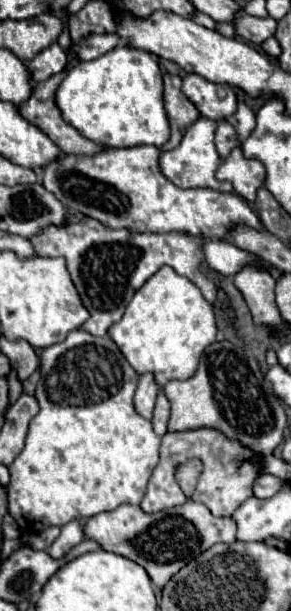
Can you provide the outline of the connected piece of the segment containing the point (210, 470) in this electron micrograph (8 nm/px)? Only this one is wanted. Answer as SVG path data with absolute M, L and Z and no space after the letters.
M201 427L201 429L191 429L191 431L181 431L181 433L165 433L163 435L163 445L161 445L161 459L149 479L147 493L141 501L141 509L145 513L157 513L175 505L181 505L187 501L185 493L181 491L175 471L179 465L199 459L203 463L203 469L199 473L197 487L191 495L193 501L199 501L209 507L209 511L217 517L231 517L233 511L245 503L253 495L253 483L257 475L261 475L261 465L259 465L259 455L245 447L243 443L237 443L237 439L229 439L225 433L213 429L213 427Z

